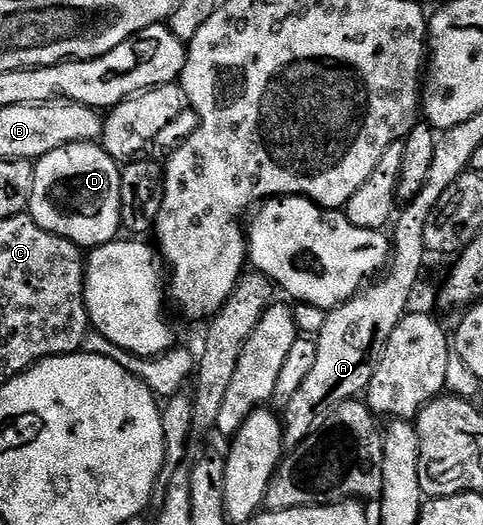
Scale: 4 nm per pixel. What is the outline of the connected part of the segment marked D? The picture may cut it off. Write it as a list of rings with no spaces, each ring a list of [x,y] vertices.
[[[86,141],[49,151],[34,162],[35,178],[29,215],[45,231],[61,235],[80,247],[94,247],[116,240],[121,226],[121,165],[104,151],[102,144]]]

